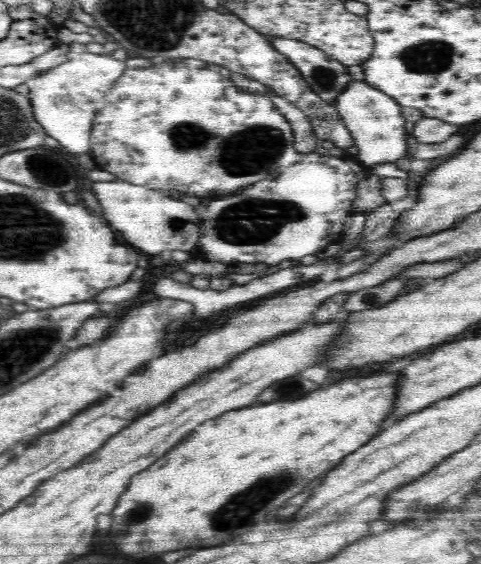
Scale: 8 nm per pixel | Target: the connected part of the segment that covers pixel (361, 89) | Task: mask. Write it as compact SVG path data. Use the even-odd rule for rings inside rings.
M351 81L349 86L334 100L335 108L351 131L358 148L356 160L365 165L395 162L403 158L413 140L410 128L402 115L402 106L391 96L363 81Z

